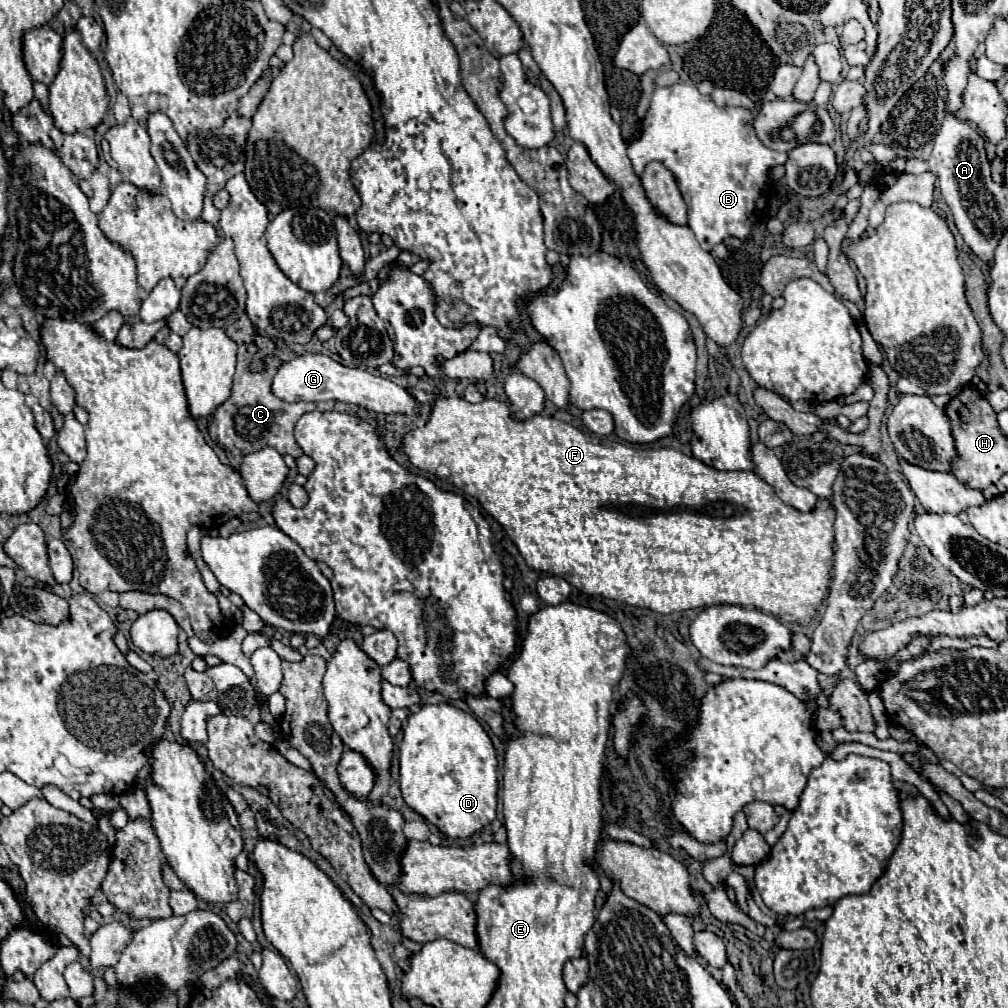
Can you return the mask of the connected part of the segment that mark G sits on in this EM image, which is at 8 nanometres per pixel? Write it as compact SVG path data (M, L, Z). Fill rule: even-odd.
M305 354L285 362L273 378L273 394L285 402L341 400L359 404L379 414L421 414L421 406L403 386L397 386L389 378L369 374L361 368L347 368L325 354Z

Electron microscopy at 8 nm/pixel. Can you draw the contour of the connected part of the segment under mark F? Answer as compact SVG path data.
M439 398L431 410L431 418L423 428L411 430L403 438L403 450L409 456L411 464L435 474L435 468L447 466L447 482L463 490L465 494L479 500L479 504L505 528L507 536L515 542L525 562L541 572L551 572L555 576L567 578L569 584L577 586L581 592L591 596L605 596L619 600L631 606L641 606L655 610L659 614L681 612L687 608L705 608L713 604L735 604L735 606L755 606L763 612L769 612L789 624L811 624L825 600L825 594L831 584L831 562L835 556L833 540L833 522L835 510L827 498L821 498L811 512L799 512L787 506L755 472L721 472L715 470L693 456L685 456L673 448L633 448L621 442L607 442L595 434L587 434L579 428L573 428L567 422L561 422L551 416L535 414L525 420L517 420L511 414L511 408L499 400L483 400L471 404L463 398Z

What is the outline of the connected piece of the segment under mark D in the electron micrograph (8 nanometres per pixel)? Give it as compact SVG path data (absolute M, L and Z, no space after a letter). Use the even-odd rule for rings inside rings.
M425 704L407 720L399 746L401 794L409 808L451 838L469 838L495 820L498 762L491 738L473 714L453 704Z

